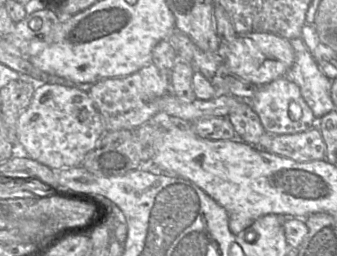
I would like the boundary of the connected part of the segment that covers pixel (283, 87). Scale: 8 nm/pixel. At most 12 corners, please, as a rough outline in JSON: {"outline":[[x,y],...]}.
{"outline":[[285,76],[259,86],[249,104],[264,131],[302,133],[318,121]]}

